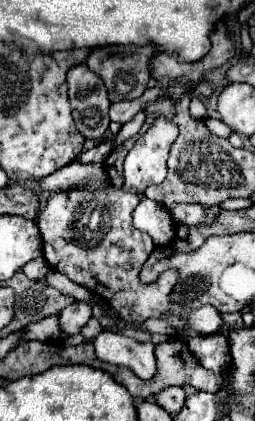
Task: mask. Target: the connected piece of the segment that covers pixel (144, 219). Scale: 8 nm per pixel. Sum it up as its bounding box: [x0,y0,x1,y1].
[132,197,176,247]

